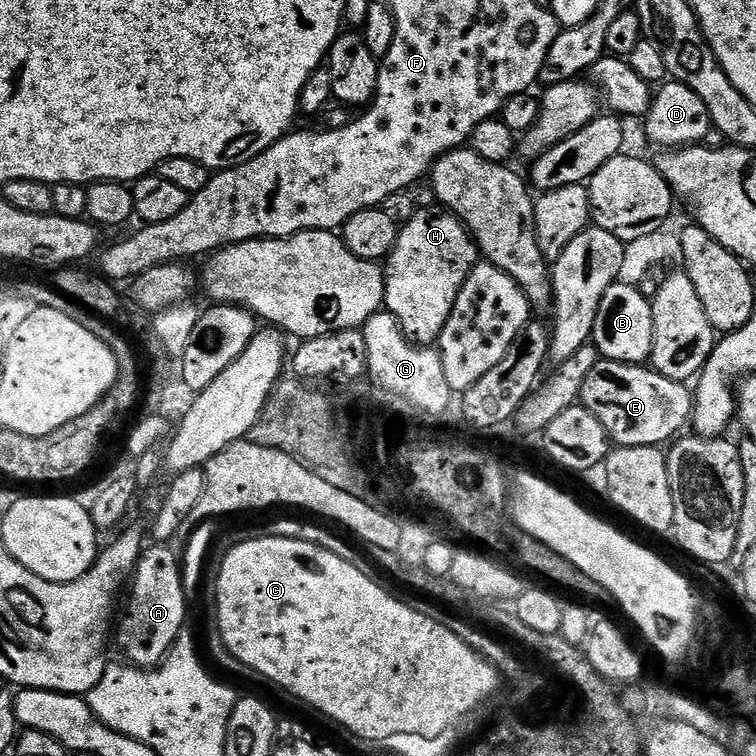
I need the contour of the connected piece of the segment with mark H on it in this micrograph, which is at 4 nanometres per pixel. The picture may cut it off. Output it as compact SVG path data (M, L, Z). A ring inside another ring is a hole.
M439 211L420 212L417 216L410 217L405 224L403 221L394 250L388 256L384 268L384 308L394 314L408 340L425 346L435 345L439 341L466 278L478 263L476 242L464 223L452 212Z

